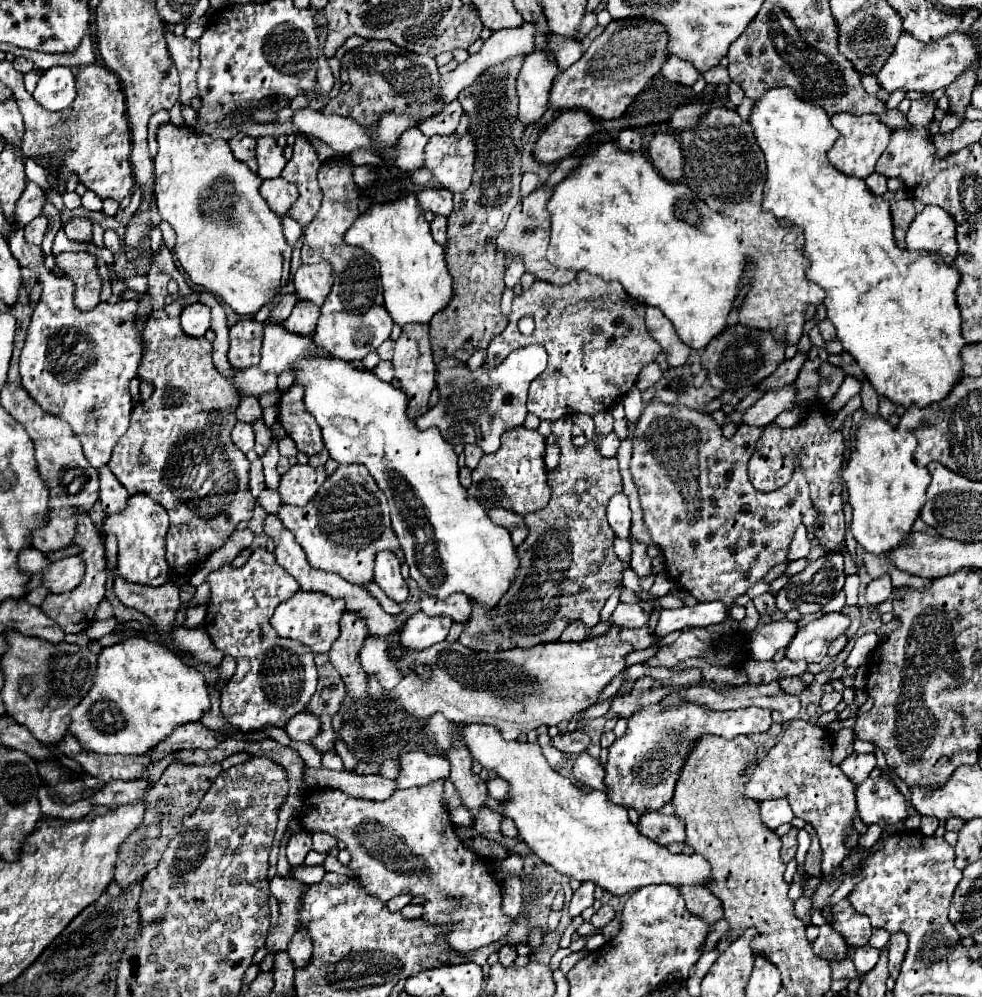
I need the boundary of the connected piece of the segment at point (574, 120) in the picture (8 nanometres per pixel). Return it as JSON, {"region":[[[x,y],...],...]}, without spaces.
{"region":[[[565,110],[539,136],[535,158],[543,164],[559,162],[573,154],[591,134],[593,118],[585,110]]]}

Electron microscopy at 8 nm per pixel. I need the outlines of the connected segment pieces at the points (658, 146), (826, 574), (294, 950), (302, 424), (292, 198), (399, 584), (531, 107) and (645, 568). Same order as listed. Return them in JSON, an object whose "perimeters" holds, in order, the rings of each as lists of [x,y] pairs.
{"perimeters":[[[[657,134],[651,140],[651,160],[663,178],[677,182],[683,176],[683,152],[671,134]]],[[[829,552],[811,562],[803,572],[789,578],[789,582],[775,596],[777,608],[789,612],[803,602],[825,606],[837,592],[843,590],[843,584],[843,554]]],[[[301,926],[295,936],[291,938],[291,944],[287,946],[287,954],[293,962],[295,968],[303,968],[307,966],[307,962],[311,960],[311,952],[313,952],[313,942],[311,942],[311,936],[309,932]]],[[[293,384],[289,390],[285,390],[279,398],[279,424],[287,430],[287,436],[291,436],[299,448],[299,452],[313,456],[323,450],[321,430],[319,424],[311,414],[307,414],[303,402],[295,400],[303,398],[303,386]]],[[[273,178],[273,180],[263,180],[261,196],[267,200],[269,208],[277,216],[287,216],[291,206],[299,198],[299,190],[293,182],[287,182],[285,178]]],[[[379,552],[375,558],[375,582],[395,602],[405,602],[409,588],[399,572],[399,560],[393,552]]],[[[539,54],[539,58],[525,58],[517,78],[517,94],[521,102],[519,122],[523,122],[525,128],[543,118],[555,76],[557,64],[551,62],[545,54]]],[[[631,538],[633,546],[633,558],[631,558],[631,568],[637,576],[647,576],[651,572],[651,558],[647,554],[647,544]]]]}

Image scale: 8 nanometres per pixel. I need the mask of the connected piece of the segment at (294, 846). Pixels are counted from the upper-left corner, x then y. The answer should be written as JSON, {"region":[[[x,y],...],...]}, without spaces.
{"region":[[[305,830],[297,832],[287,844],[287,860],[289,860],[289,864],[291,866],[303,864],[309,850],[311,850],[311,834],[305,832]]]}

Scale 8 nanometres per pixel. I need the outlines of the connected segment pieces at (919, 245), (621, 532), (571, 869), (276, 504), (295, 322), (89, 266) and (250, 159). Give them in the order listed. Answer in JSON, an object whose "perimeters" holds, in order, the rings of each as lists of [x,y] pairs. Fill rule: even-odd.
{"perimeters":[[[[925,206],[907,232],[907,248],[935,252],[951,264],[957,256],[955,220],[939,206]]],[[[623,492],[615,494],[606,508],[606,516],[616,537],[629,538],[631,534],[631,510]]],[[[433,714],[427,720],[425,734],[443,752],[449,750],[453,732],[459,732],[467,742],[473,760],[481,762],[483,768],[511,784],[511,796],[501,802],[503,816],[509,816],[517,824],[519,838],[563,876],[579,882],[593,882],[613,896],[633,894],[651,884],[669,884],[679,888],[709,886],[713,880],[707,860],[699,854],[671,854],[667,848],[655,846],[655,842],[643,838],[629,822],[627,810],[615,806],[605,792],[577,790],[569,778],[563,778],[547,764],[537,742],[507,742],[493,726],[457,726],[445,720],[443,714]]],[[[265,488],[265,490],[263,490],[263,494],[259,496],[259,504],[263,506],[263,510],[265,510],[267,514],[277,514],[277,512],[279,512],[279,508],[283,506],[283,502],[281,502],[279,494],[277,494],[277,492],[273,492],[273,490],[269,490],[269,488]]],[[[299,300],[287,318],[287,330],[295,330],[295,334],[313,334],[319,318],[319,306],[307,300]]],[[[61,252],[55,256],[65,276],[75,282],[75,304],[79,310],[91,310],[99,304],[101,276],[95,264],[95,256],[87,252]]],[[[239,134],[229,140],[229,146],[233,150],[233,156],[241,162],[245,162],[253,172],[257,172],[257,154],[255,154],[255,138]]]]}

